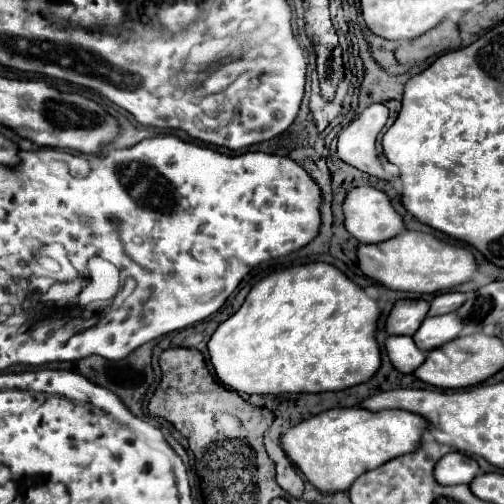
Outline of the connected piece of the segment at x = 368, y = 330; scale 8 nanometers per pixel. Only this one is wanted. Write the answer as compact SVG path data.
M325 262L291 266L261 278L247 294L243 306L217 326L209 340L211 364L225 386L245 394L345 390L367 382L381 366L381 352L375 340L379 316L379 304L339 268Z

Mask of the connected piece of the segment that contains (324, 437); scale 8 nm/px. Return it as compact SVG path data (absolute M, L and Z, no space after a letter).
M361 406L333 408L333 410L325 410L317 416L303 420L301 424L289 428L281 436L281 448L297 464L297 468L307 476L307 480L315 488L319 488L323 492L339 492L339 490L349 488L363 472L379 468L381 464L385 464L385 462L389 462L401 454L415 452L421 446L421 440L423 440L427 428L429 428L429 424L425 418L421 418L419 414L411 414L407 410L371 412L371 410L361 408Z

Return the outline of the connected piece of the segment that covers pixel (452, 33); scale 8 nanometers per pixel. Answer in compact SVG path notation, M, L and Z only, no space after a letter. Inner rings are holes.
M443 20L435 30L415 40L401 42L399 48L395 50L395 58L399 64L409 64L409 62L421 64L433 56L445 54L459 46L461 46L461 36L457 24L453 20Z

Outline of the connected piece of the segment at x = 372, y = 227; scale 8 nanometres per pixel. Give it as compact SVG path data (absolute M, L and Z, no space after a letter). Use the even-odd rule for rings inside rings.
M371 186L353 188L343 202L343 212L345 228L363 244L391 240L405 232L405 222L393 210L389 196Z

